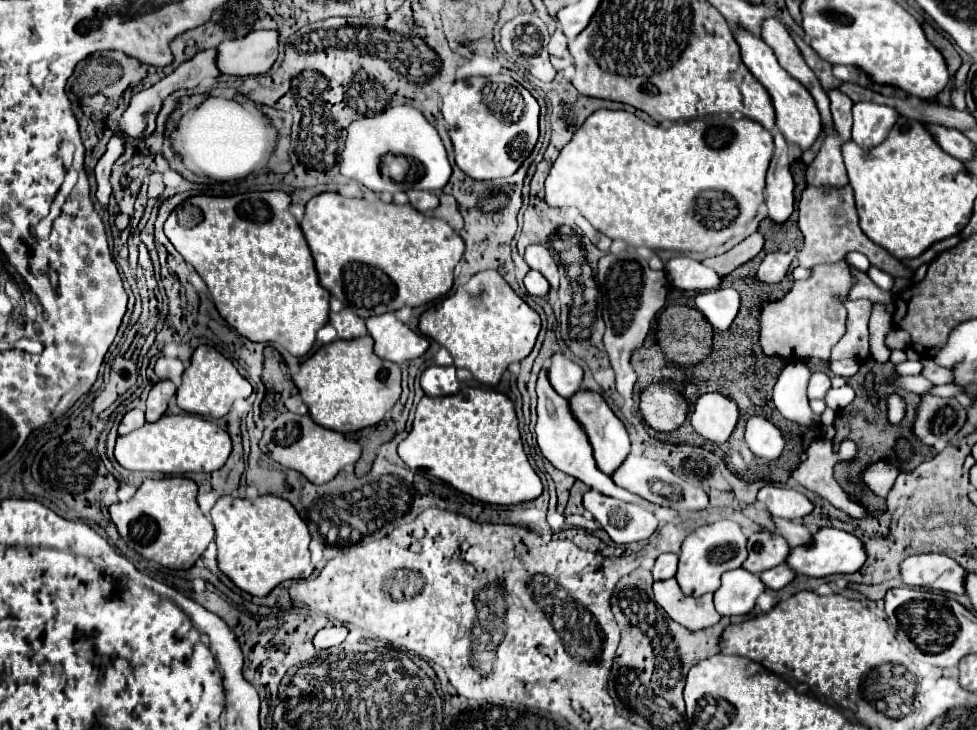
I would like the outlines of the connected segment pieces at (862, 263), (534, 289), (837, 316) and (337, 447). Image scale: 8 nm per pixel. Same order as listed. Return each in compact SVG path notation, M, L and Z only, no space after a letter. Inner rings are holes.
M859 252L848 253L844 261L860 271L867 271L870 267L868 258Z
M530 270L524 278L524 286L528 290L528 294L532 296L546 296L550 290L550 284L542 278L542 274L538 274L536 270Z
M844 262L816 266L814 274L808 280L796 280L790 292L770 302L768 308L760 308L760 348L770 358L784 360L808 360L820 358L824 362L830 360L832 346L844 336L846 308L844 300L848 300L848 292L854 286L854 276ZM840 297L840 304L832 298Z
M286 412L274 418L274 422L264 430L260 448L278 464L304 474L312 484L330 482L346 464L354 464L362 452L356 440L348 440L340 432L318 426L316 422L312 422L308 414L298 416L292 412Z

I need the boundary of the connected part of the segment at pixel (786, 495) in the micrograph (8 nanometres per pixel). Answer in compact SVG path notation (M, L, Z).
M764 486L758 492L758 500L766 504L772 516L786 520L800 520L812 512L812 502L798 490L780 488L780 486Z

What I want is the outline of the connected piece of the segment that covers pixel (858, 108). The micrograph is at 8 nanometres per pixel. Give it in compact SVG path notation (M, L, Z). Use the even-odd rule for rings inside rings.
M856 102L852 108L854 126L852 126L852 140L870 150L884 142L890 128L896 124L898 112L890 106L874 104L874 102Z

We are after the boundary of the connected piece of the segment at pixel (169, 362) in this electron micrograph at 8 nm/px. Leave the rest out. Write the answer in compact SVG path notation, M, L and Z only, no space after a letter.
M162 356L156 362L156 376L160 380L172 380L178 386L182 372L184 372L184 366L182 366L182 362L178 358L166 358L166 356Z

